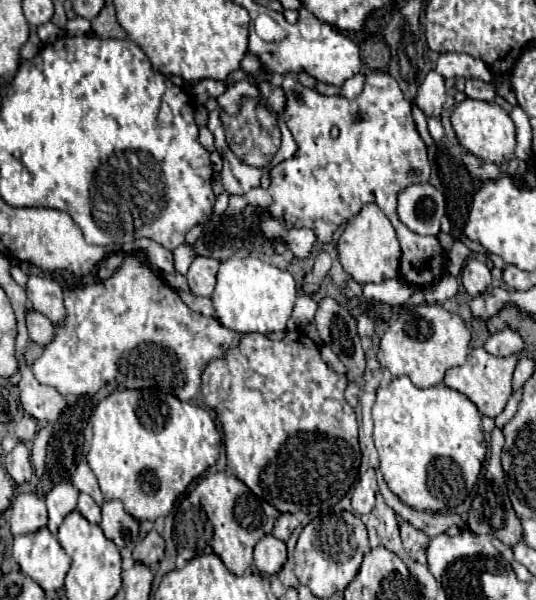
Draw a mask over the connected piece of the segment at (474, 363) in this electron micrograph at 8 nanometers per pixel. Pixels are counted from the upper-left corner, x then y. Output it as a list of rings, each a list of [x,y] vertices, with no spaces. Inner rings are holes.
[[[474,348],[470,354],[468,354],[468,360],[464,366],[458,366],[458,368],[450,368],[446,378],[444,378],[444,384],[448,388],[454,388],[458,392],[462,392],[464,396],[468,396],[476,408],[480,410],[482,416],[488,416],[488,418],[496,418],[510,394],[512,394],[512,374],[514,374],[514,368],[520,360],[520,354],[512,354],[512,356],[506,356],[506,358],[496,358],[492,354],[488,354],[484,348]]]

